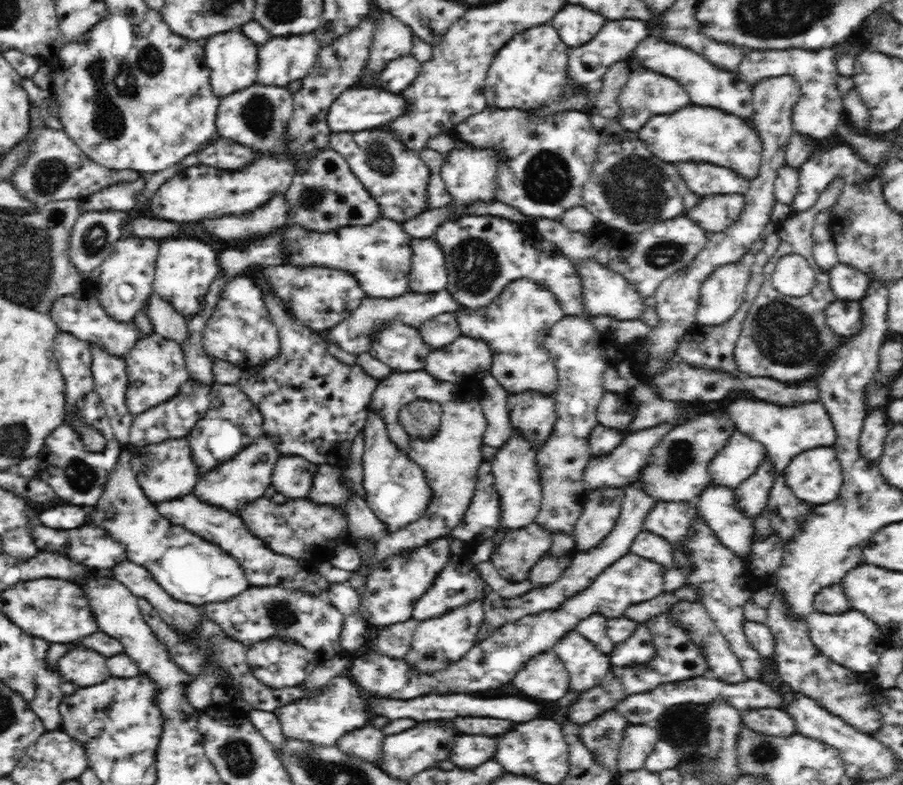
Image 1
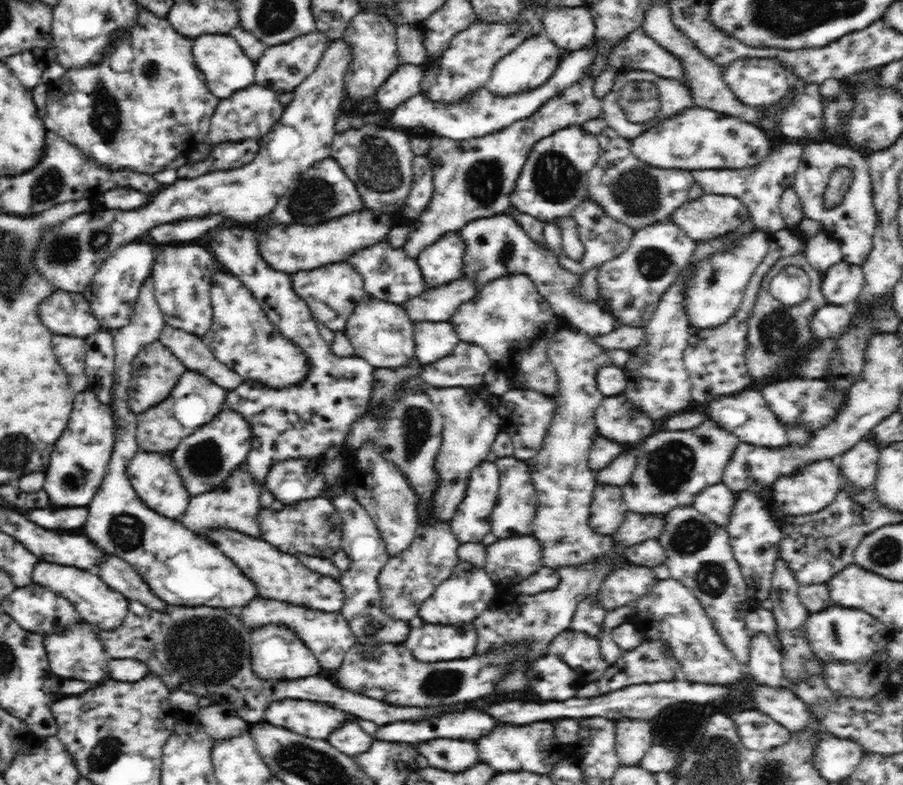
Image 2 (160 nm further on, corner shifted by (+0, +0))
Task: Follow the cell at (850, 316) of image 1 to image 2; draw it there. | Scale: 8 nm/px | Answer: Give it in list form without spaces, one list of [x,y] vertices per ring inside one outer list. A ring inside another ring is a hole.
[[[827,304],[814,314],[810,331],[813,332],[814,338],[838,338],[846,331],[852,318],[851,307]]]

